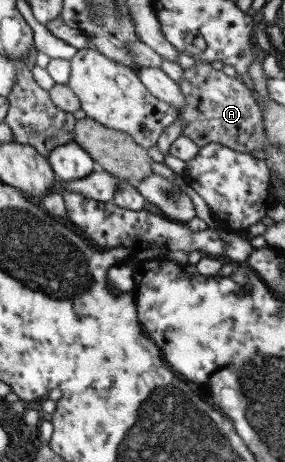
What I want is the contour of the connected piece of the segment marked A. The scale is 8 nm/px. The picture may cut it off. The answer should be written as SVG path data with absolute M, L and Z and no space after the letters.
M196 62L192 69L184 70L178 87L184 95L184 106L178 110L178 118L182 126L183 136L192 139L198 148L205 147L211 142L224 143L229 149L237 152L252 153L264 149L264 119L262 111L253 99L250 89L239 78L230 78L222 71L216 71L208 62Z

